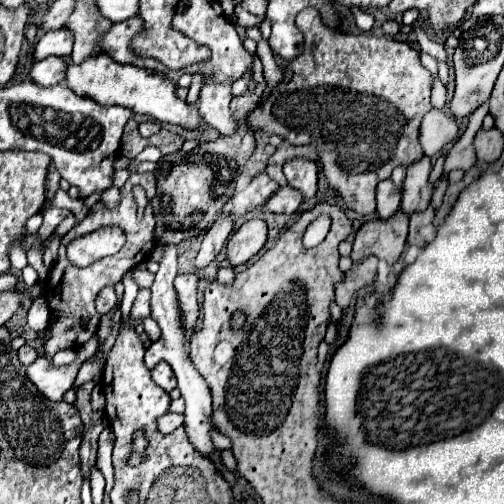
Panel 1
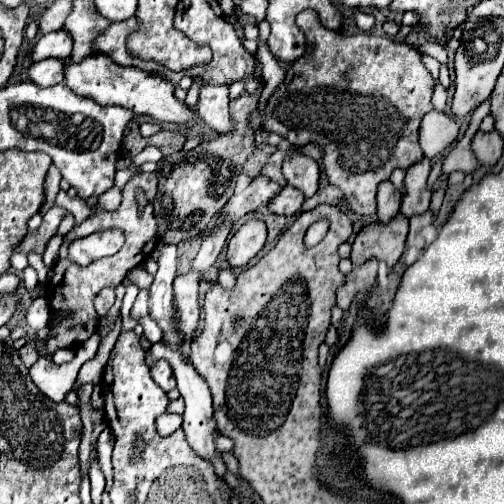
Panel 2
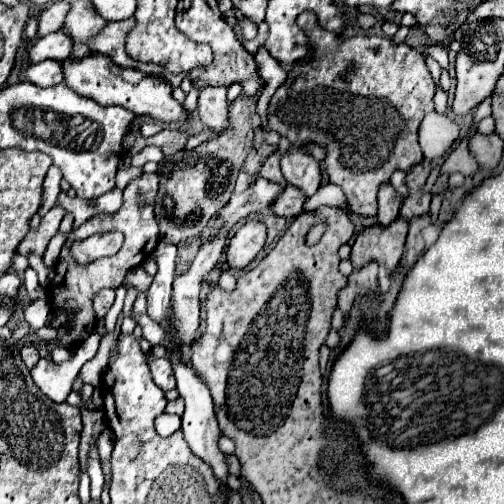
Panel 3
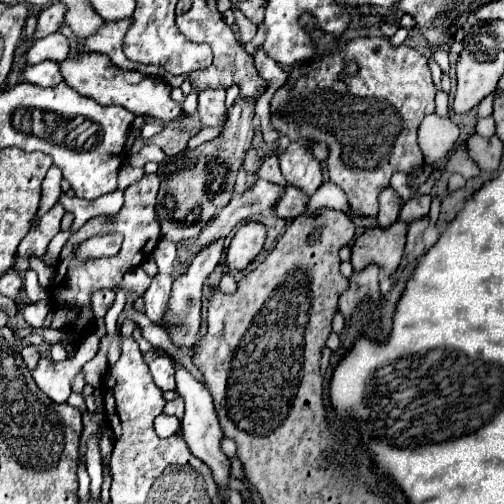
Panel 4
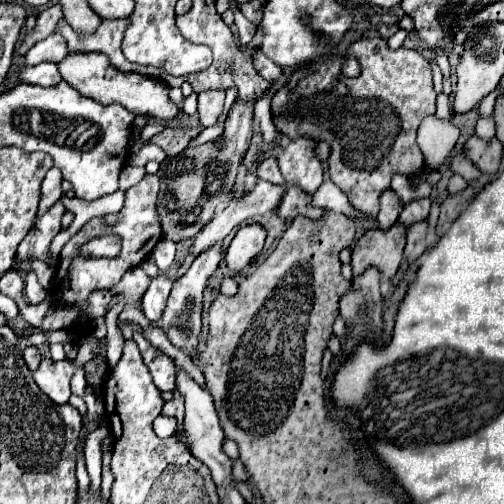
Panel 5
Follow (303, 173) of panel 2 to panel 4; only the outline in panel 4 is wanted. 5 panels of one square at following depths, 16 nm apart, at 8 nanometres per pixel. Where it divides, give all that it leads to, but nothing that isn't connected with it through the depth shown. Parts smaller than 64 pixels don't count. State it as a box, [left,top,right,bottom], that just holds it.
[268,140,322,194]

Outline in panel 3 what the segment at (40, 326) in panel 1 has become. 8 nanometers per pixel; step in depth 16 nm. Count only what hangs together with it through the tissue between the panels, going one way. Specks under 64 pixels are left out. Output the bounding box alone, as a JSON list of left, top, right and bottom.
[24,299,50,330]

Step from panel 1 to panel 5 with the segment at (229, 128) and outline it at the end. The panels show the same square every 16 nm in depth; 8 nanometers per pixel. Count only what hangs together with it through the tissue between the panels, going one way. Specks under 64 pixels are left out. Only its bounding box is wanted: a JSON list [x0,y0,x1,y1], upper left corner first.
[198,90,224,128]

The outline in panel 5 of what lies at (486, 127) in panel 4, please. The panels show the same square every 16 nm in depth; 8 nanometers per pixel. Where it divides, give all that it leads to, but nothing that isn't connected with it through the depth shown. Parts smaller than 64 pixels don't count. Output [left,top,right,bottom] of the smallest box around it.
[475,118,496,141]

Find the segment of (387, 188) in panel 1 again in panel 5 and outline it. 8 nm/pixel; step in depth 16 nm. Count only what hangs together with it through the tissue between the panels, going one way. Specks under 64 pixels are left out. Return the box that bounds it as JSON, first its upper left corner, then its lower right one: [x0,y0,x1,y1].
[378,190,402,230]

